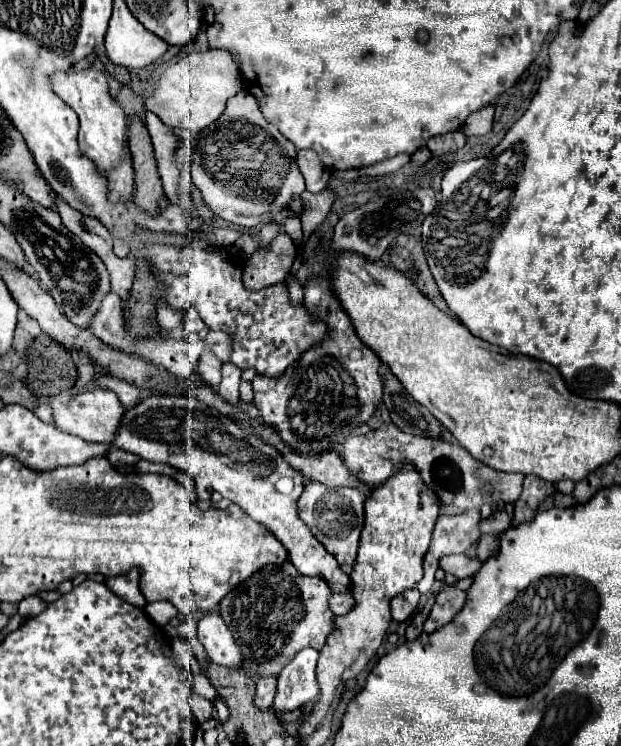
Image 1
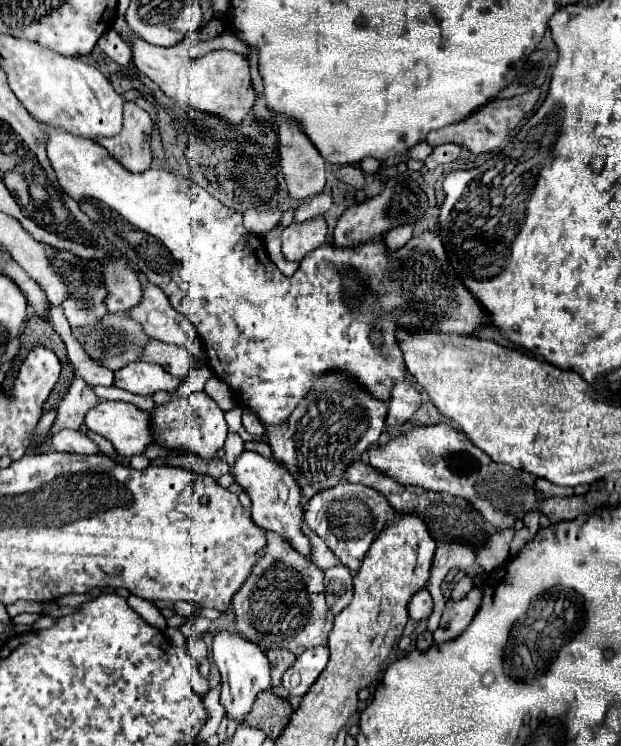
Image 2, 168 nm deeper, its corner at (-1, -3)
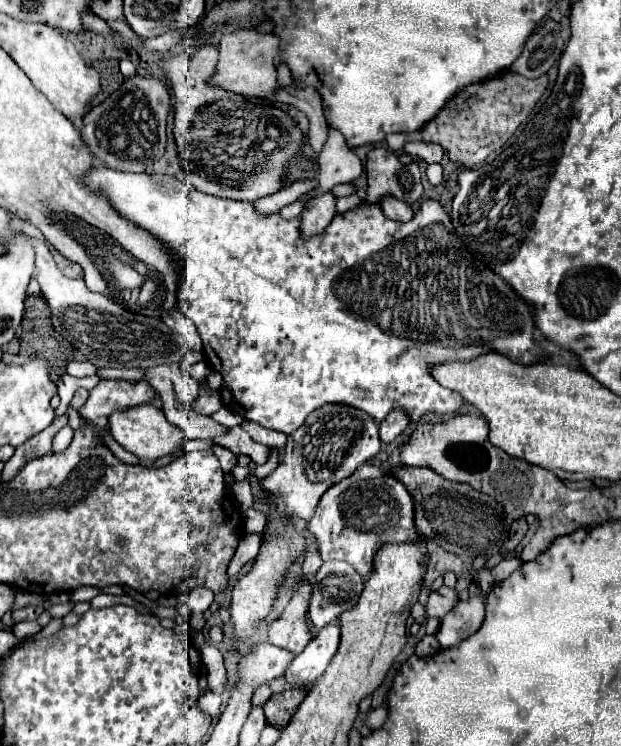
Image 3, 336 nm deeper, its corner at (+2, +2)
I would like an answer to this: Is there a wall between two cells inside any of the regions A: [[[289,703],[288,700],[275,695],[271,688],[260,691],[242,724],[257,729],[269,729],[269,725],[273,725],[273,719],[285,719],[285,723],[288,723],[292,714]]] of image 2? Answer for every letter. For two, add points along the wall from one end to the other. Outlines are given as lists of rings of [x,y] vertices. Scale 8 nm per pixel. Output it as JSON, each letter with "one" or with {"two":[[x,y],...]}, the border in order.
{"A":"one"}

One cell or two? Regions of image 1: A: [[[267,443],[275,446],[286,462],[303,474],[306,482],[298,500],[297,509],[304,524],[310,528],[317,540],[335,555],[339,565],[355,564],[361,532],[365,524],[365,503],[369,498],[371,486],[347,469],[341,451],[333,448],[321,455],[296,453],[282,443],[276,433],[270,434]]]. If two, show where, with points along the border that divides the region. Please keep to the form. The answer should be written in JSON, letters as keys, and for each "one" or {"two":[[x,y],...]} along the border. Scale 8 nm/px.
{"A":{"two":[[308,481],[316,480],[328,486],[350,486],[369,492]]}}

